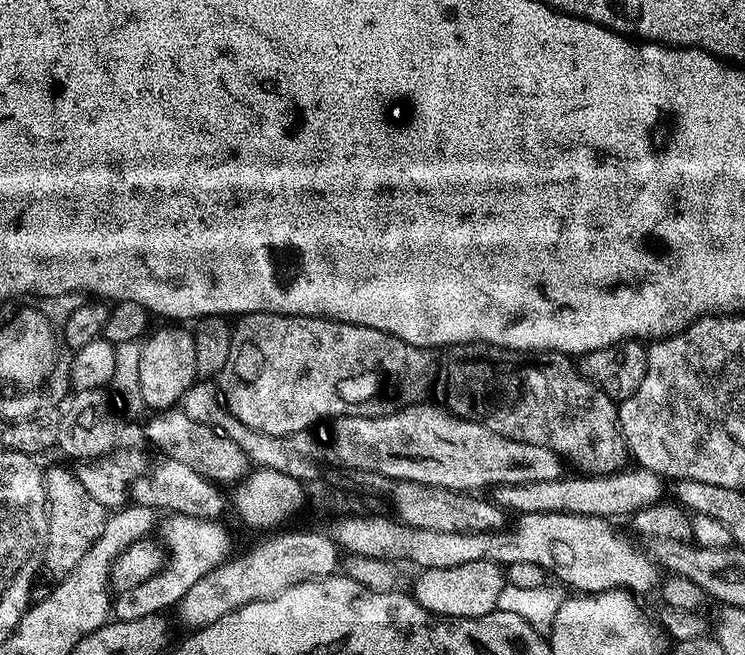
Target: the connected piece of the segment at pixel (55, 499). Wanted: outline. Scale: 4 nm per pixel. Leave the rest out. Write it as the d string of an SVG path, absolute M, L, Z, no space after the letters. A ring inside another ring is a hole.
M44 468L44 488L48 491L48 541L44 547L43 567L49 568L62 578L78 566L82 554L94 546L94 542L102 534L104 523L109 513L78 482L75 471L69 468Z

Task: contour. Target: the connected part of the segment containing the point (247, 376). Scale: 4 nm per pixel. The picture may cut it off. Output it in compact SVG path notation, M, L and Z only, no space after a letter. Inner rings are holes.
M249 312L235 321L232 329L232 341L230 342L230 358L226 358L226 366L221 370L218 377L219 394L222 397L223 405L227 410L244 422L246 426L265 434L272 435L294 435L296 432L307 432L314 429L319 420L327 421L329 418L338 416L355 416L360 404L359 411L366 416L385 416L394 414L400 408L406 408L410 404L421 403L424 396L432 388L432 379L436 376L436 360L431 351L427 348L419 348L410 342L402 342L402 338L394 338L388 332L374 330L370 326L351 324L350 322L338 322L327 320L321 316L283 316L277 312Z

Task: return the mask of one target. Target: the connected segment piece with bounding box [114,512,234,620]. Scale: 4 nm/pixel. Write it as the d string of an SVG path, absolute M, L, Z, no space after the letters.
M180 512L165 515L159 521L158 533L160 532L159 539L166 553L166 566L155 572L149 580L142 582L142 586L134 586L115 597L115 619L137 620L167 613L167 608L175 609L186 590L190 590L190 586L194 586L198 578L210 574L210 570L233 555L232 536L220 523L219 519L192 517Z

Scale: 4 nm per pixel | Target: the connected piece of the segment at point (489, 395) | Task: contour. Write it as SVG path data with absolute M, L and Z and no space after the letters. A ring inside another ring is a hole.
M457 344L451 349L452 357L448 360L448 401L446 407L455 416L478 422L486 426L486 430L494 430L494 434L502 434L502 438L514 438L514 442L530 442L530 446L546 446L561 461L573 464L577 473L586 476L609 476L619 472L629 463L630 453L624 435L620 433L620 410L617 401L611 400L594 382L590 382L580 373L579 367L570 361L567 352L512 352L508 348L495 348L493 344Z

